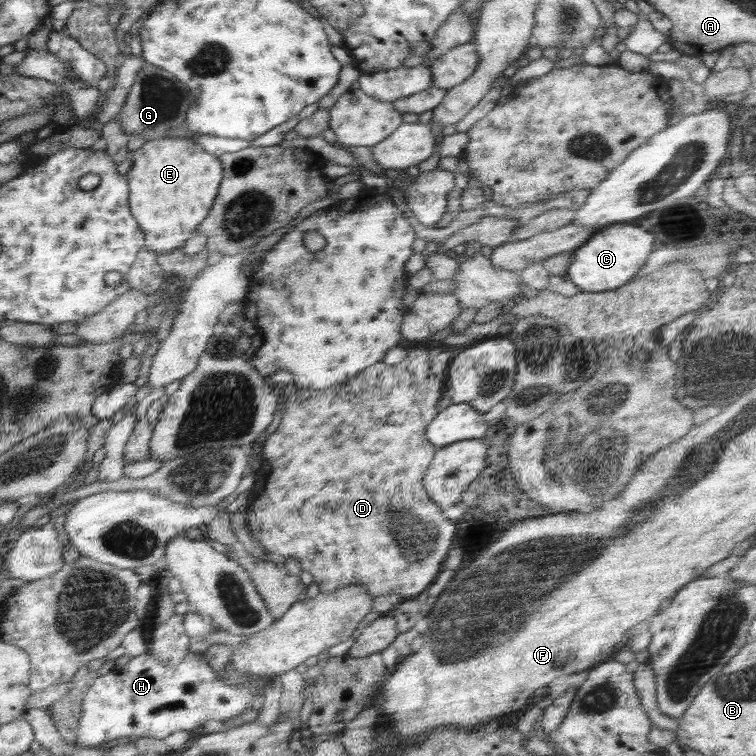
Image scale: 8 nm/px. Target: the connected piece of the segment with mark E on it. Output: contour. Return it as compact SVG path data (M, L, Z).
M167 136L147 140L141 148L130 153L129 156L133 162L126 174L129 187L128 208L144 232L144 248L157 252L158 255L182 248L185 242L196 233L200 222L208 216L217 198L223 178L223 166L220 166L219 156L206 152L191 138Z

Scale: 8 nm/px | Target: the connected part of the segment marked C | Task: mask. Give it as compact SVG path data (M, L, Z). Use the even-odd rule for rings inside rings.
M614 224L606 230L600 230L583 245L573 251L565 278L578 286L579 290L593 293L614 290L624 286L628 280L636 278L636 272L648 260L652 252L654 236L634 224Z

